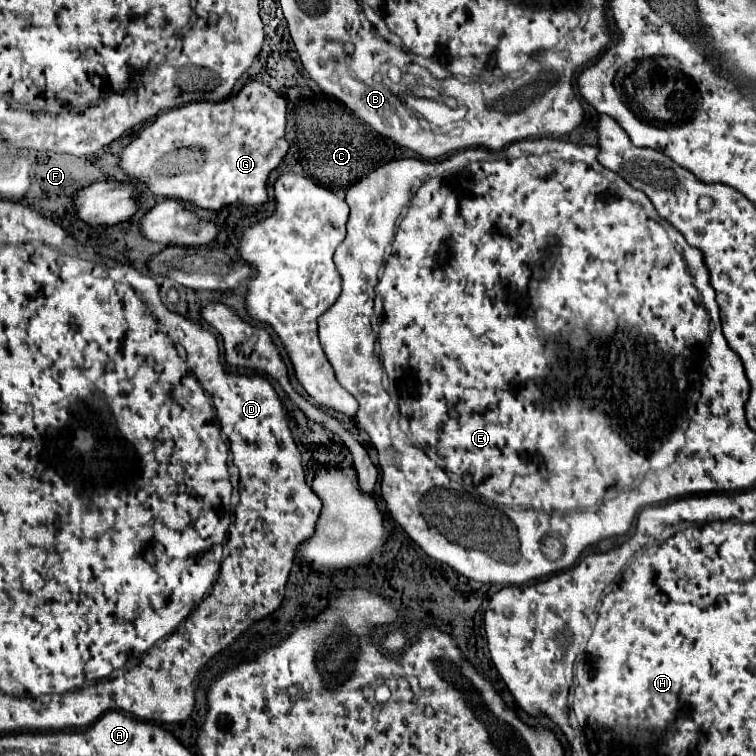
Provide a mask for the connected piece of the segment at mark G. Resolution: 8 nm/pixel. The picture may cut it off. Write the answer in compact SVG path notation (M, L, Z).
M251 81L247 83L237 95L231 95L229 99L221 101L221 103L187 103L187 105L181 105L181 107L175 107L163 115L157 117L157 121L153 121L151 125L147 125L145 129L139 131L137 137L131 139L129 145L123 147L123 151L119 153L119 159L117 159L117 167L131 177L131 181L141 187L141 189L147 189L151 195L159 195L159 197L169 197L169 199L177 199L185 205L191 205L191 207L197 207L197 209L221 209L223 205L261 205L267 201L267 189L265 189L265 183L267 183L267 177L269 173L281 163L281 159L285 157L285 153L289 151L289 141L285 139L285 115L287 115L287 103L285 99L273 91L271 87L263 85L263 83L257 83L257 81Z

